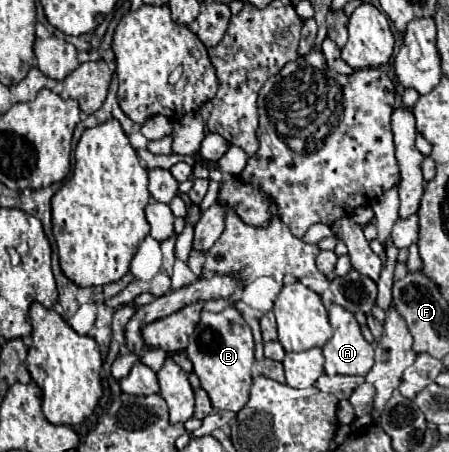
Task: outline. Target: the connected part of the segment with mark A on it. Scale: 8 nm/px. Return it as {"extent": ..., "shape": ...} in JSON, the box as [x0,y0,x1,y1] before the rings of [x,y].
{"extent":[322,304,374,376],"shape":[[[336,304],[328,308],[328,318],[334,334],[322,348],[326,358],[324,372],[328,376],[366,376],[374,366],[374,346],[364,340],[356,318]]]}

